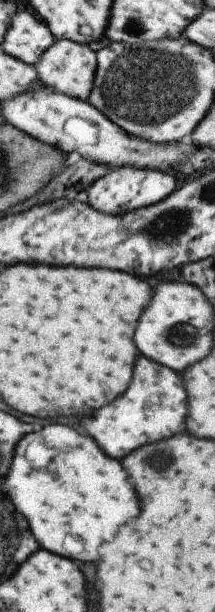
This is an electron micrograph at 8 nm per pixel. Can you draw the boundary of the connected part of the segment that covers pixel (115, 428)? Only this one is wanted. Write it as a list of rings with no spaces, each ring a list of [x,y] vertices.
[[[142,356],[134,366],[134,376],[128,392],[124,392],[124,396],[120,396],[116,402],[82,418],[82,424],[108,456],[124,458],[144,444],[166,440],[174,434],[184,432],[186,416],[188,396],[180,374]]]

